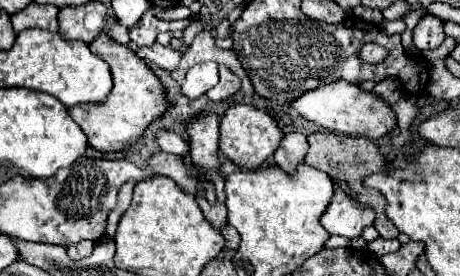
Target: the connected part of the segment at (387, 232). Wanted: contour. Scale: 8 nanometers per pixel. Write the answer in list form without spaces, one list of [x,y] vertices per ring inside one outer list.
[[[315,132],[307,136],[309,140],[309,148],[305,152],[305,164],[323,170],[331,176],[333,182],[337,182],[337,186],[347,192],[347,196],[359,204],[359,206],[369,206],[377,212],[377,232],[383,238],[397,238],[397,226],[387,218],[385,214],[385,198],[379,192],[373,192],[369,188],[365,188],[361,184],[361,180],[373,172],[381,172],[385,170],[385,158],[381,156],[379,148],[369,140],[369,138],[355,138],[355,136],[339,136],[339,134],[331,134],[331,132]]]

